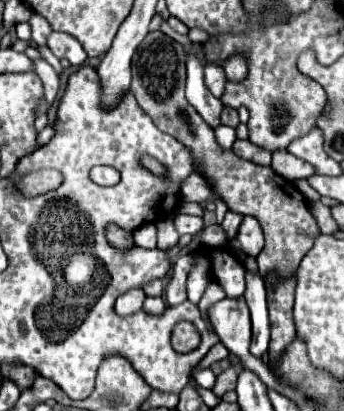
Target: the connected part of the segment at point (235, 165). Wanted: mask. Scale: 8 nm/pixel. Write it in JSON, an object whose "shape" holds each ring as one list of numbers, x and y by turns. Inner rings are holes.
{"shape":[[150,31,146,39,138,45,132,57,132,93,138,105,152,117,154,125,176,137,182,145,190,147,194,159,198,161,198,173,210,179,214,185,214,195,222,197,230,211,240,215,252,215,260,221,266,237,266,245,256,257,259,274,280,273,290,277,298,267,302,257,310,251,316,237,320,235,318,223,310,211,306,197,296,189,296,185,280,177,272,167,262,167,244,159,238,159,232,151,224,151,216,139,214,129,198,115,198,111,186,101,186,53,180,43,164,35,162,31]]}

